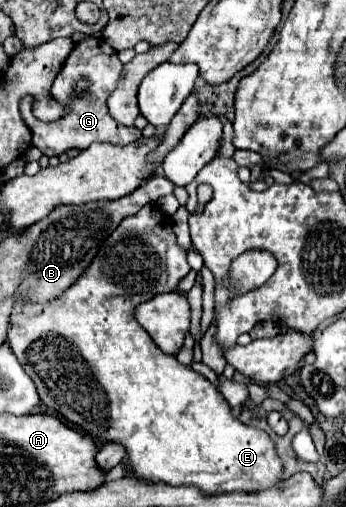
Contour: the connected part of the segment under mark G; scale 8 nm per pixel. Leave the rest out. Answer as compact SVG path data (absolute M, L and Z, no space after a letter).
M89 36L89 38L83 38L81 42L75 44L75 48L71 50L69 58L65 60L65 66L63 70L59 72L59 76L55 78L53 86L51 86L51 94L55 100L65 100L69 102L71 94L73 94L73 84L79 80L79 78L87 78L91 82L89 90L77 100L77 102L71 102L73 106L69 106L67 114L63 116L63 120L57 120L57 122L41 122L41 120L35 120L33 118L33 112L31 112L31 104L33 104L33 96L25 96L19 104L19 110L21 110L21 118L23 122L29 126L31 134L33 134L33 146L39 148L45 156L59 156L71 148L79 148L79 150L85 150L89 148L93 142L109 142L109 144L131 144L135 140L141 138L141 130L137 130L135 126L123 126L119 124L115 118L111 118L109 110L107 110L107 98L109 94L117 88L117 82L119 82L119 76L121 76L121 70L123 70L123 64L121 60L117 58L117 52L107 46L107 42L103 42L103 38L95 38L95 36Z

